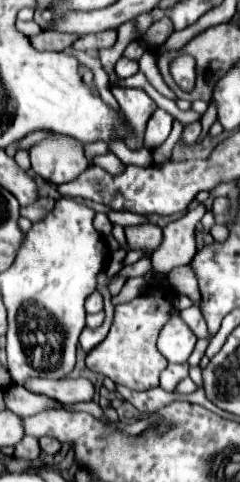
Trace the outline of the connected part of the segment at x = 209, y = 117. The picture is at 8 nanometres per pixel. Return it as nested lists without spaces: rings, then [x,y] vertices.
[[[211,100],[208,103],[207,111],[200,120],[202,125],[202,133],[197,142],[201,142],[204,139],[204,137],[208,134],[209,129],[212,126],[212,124],[216,121],[216,118],[217,118],[217,105],[215,101]]]

